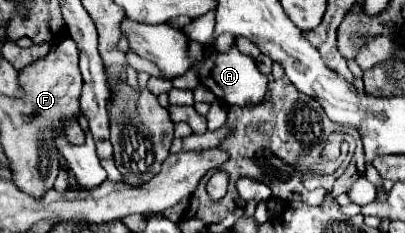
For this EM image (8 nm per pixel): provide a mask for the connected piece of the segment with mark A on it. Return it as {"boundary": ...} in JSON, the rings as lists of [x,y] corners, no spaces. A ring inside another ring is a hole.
{"boundary":[[[232,47],[228,53],[218,53],[210,49],[204,57],[204,61],[198,63],[198,73],[200,81],[204,87],[208,87],[220,101],[228,105],[258,105],[262,103],[262,97],[266,95],[268,89],[268,79],[264,73],[260,73],[256,61],[244,53],[240,53],[236,47]]]}

